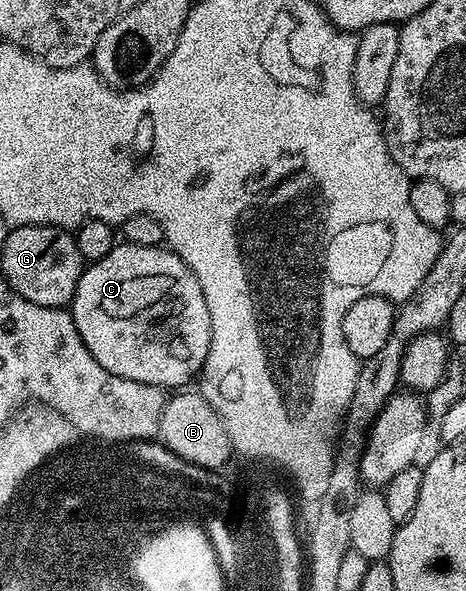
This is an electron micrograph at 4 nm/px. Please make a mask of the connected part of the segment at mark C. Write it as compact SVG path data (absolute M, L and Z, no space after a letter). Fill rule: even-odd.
M124 242L114 243L112 250L107 255L92 261L82 271L79 286L73 295L71 311L75 330L79 330L79 338L83 338L83 346L87 346L91 358L95 358L95 362L99 362L99 366L103 366L103 370L107 370L113 376L131 378L131 382L143 382L162 390L181 390L188 385L185 383L192 376L194 379L205 365L207 350L211 346L211 314L207 314L207 298L203 298L203 290L199 290L199 282L195 274L191 274L188 266L175 253L170 252L168 247L156 248L155 246L135 246Z

